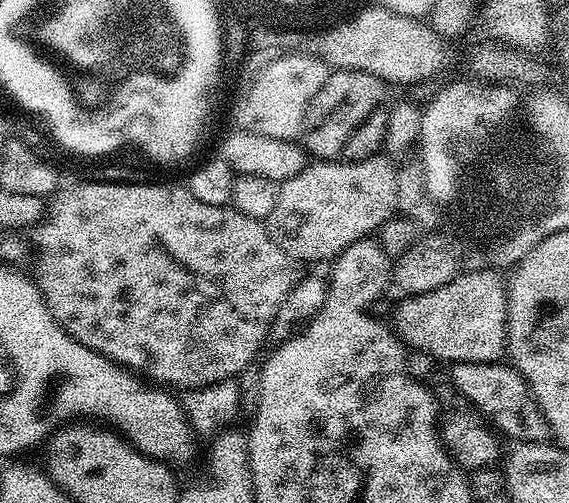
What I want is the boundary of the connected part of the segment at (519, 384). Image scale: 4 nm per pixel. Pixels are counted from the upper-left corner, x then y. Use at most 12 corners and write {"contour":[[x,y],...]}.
{"contour":[[505,362],[455,363],[454,387],[495,432],[544,443],[548,424]]}

